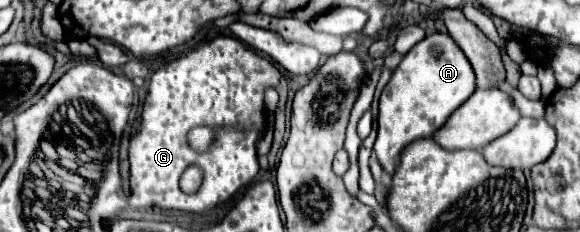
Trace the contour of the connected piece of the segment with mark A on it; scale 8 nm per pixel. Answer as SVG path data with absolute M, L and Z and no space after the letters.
M436 32L418 42L402 58L380 96L378 138L374 142L374 152L382 168L392 176L402 150L418 138L432 136L448 120L448 116L472 96L474 90L476 76L472 74L472 66L450 36Z

